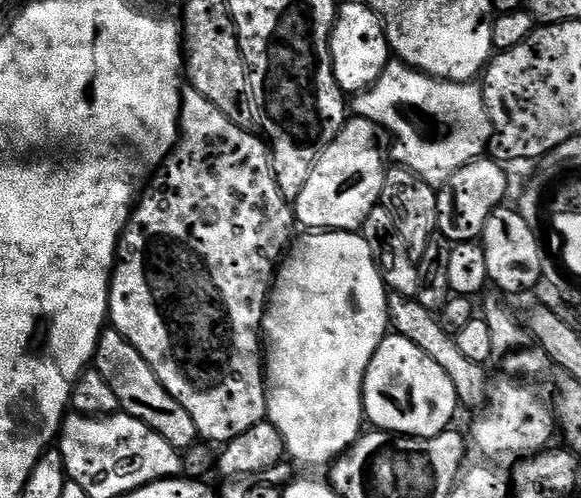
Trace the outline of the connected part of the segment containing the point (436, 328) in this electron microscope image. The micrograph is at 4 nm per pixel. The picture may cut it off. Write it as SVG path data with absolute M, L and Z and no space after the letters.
M389 292L388 297L392 331L415 342L415 346L419 346L432 360L439 362L439 366L443 366L447 378L451 378L451 386L455 386L455 394L462 405L477 403L480 405L488 397L491 387L491 376L485 373L486 365L471 362L471 358L467 358L459 351L456 335L441 323L438 313L427 310L427 306L423 306L411 296Z

